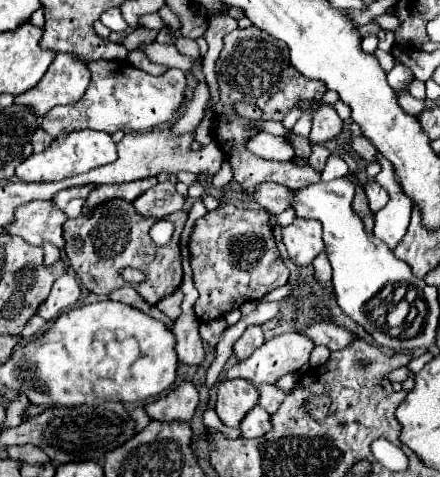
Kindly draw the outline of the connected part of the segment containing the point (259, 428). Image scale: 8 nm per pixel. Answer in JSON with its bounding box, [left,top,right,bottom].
[240,406,272,438]

